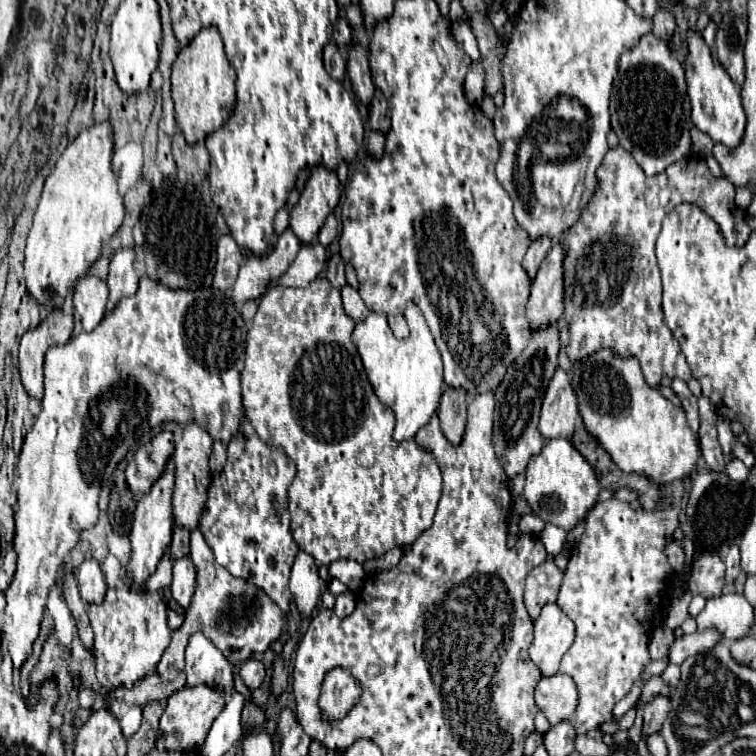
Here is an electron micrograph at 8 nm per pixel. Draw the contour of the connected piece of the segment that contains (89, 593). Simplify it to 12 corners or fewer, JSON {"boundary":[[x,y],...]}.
{"boundary":[[95,559],[77,569],[81,599],[103,603],[107,583]]}

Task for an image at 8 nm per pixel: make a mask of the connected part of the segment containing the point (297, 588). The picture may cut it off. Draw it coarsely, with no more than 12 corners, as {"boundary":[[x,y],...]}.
{"boundary":[[305,551],[291,571],[291,595],[303,617],[319,601],[317,565]]}

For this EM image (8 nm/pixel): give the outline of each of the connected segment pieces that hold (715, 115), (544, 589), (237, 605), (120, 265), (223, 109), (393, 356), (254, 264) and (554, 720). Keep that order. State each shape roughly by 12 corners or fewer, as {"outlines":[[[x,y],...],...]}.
{"outlines":[[[695,29],[683,61],[691,121],[737,147],[741,95]],[[547,559],[527,575],[525,607],[537,619],[557,599],[563,573]],[[191,531],[197,587],[157,663],[177,679],[201,631],[233,665],[265,653],[285,615],[217,565]],[[123,247],[109,267],[107,311],[137,293],[137,253]],[[217,27],[179,51],[175,121],[189,145],[229,119],[235,79]],[[415,303],[397,339],[369,313],[351,341],[395,441],[415,437],[443,395],[443,363]],[[287,227],[267,257],[239,269],[233,301],[261,297],[303,241]],[[569,675],[541,677],[535,703],[551,725],[567,721],[577,707]]]}

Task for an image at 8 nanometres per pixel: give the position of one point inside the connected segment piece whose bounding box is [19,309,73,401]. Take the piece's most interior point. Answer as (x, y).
(57, 328)

